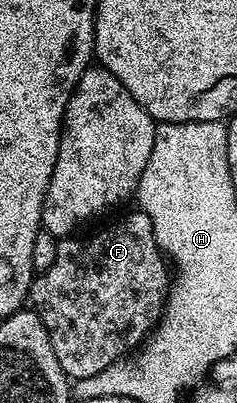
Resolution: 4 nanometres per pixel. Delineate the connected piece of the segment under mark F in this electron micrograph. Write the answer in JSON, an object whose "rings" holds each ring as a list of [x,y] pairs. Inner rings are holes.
{"rings":[[[140,208],[134,209],[134,214],[125,214],[118,222],[113,222],[110,226],[105,226],[102,230],[97,230],[94,234],[89,234],[86,238],[77,238],[78,236],[65,236],[57,243],[55,252],[55,264],[47,268],[34,277],[33,283],[29,285],[28,301],[31,303],[31,309],[37,313],[39,320],[47,328],[47,336],[51,340],[51,348],[55,348],[55,360],[63,368],[66,378],[76,380],[95,376],[97,372],[103,372],[111,364],[115,364],[120,358],[132,355],[153,332],[161,318],[161,310],[165,306],[165,300],[169,297],[171,289],[171,266],[164,254],[161,252],[161,245],[155,240],[155,228],[151,228],[151,216],[144,214]]]}

